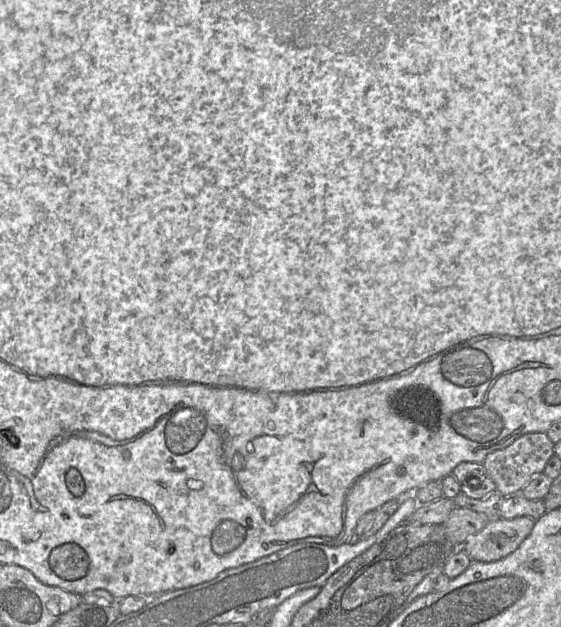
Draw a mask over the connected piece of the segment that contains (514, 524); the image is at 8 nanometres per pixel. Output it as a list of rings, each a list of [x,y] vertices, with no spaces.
[[[526,516],[514,519],[491,518],[481,531],[465,541],[463,549],[471,561],[499,561],[517,550],[530,535],[535,521]]]

